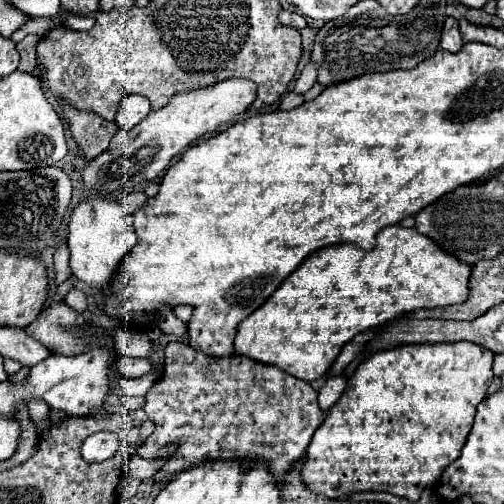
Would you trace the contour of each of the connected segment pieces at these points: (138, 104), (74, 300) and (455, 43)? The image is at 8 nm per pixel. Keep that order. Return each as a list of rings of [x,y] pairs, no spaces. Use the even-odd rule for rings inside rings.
[[[142,95],[124,97],[124,101],[120,103],[120,109],[118,109],[118,117],[116,117],[118,129],[128,131],[128,129],[136,127],[150,111],[152,111],[150,101],[146,97],[142,97]]]
[[[72,287],[64,301],[66,301],[68,307],[72,307],[76,311],[84,311],[86,309],[86,297],[84,297],[84,293],[78,287]]]
[[[446,17],[440,47],[446,49],[446,51],[450,51],[450,53],[456,53],[456,51],[462,49],[462,45],[464,45],[464,41],[462,41],[462,35],[460,35],[458,21],[454,17]]]

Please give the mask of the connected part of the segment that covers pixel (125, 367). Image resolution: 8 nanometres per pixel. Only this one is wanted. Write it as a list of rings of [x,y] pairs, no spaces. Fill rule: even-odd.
[[[120,357],[118,359],[118,373],[122,377],[142,377],[144,373],[152,371],[152,363],[148,359],[134,359],[134,357]]]

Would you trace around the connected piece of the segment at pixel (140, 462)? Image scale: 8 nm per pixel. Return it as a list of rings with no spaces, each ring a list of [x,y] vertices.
[[[132,455],[130,461],[128,461],[128,467],[130,467],[130,475],[138,477],[138,479],[148,479],[152,477],[158,469],[160,469],[162,461],[146,461],[142,459],[140,455]]]

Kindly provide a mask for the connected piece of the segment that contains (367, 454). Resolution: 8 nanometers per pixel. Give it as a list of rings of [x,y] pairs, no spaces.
[[[422,343],[398,345],[362,361],[306,449],[302,463],[302,481],[306,487],[312,493],[324,493],[332,499],[356,491],[386,491],[418,501],[420,493],[432,487],[442,471],[460,457],[460,449],[472,429],[476,407],[488,395],[494,377],[494,357],[494,353],[474,343]]]

